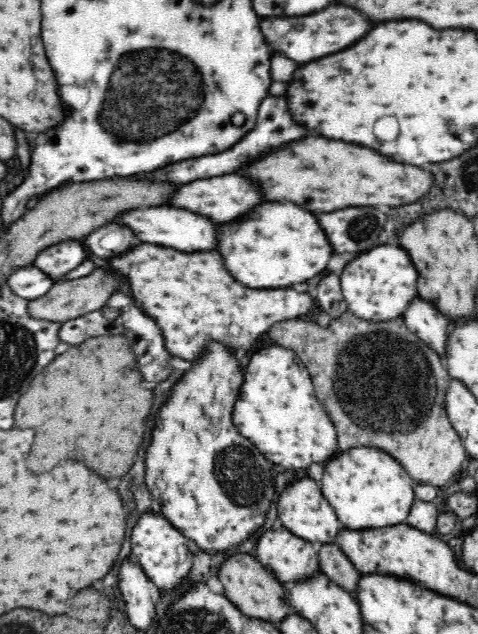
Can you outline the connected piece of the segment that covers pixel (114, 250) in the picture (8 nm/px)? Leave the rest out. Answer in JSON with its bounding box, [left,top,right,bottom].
[82,223,137,257]

